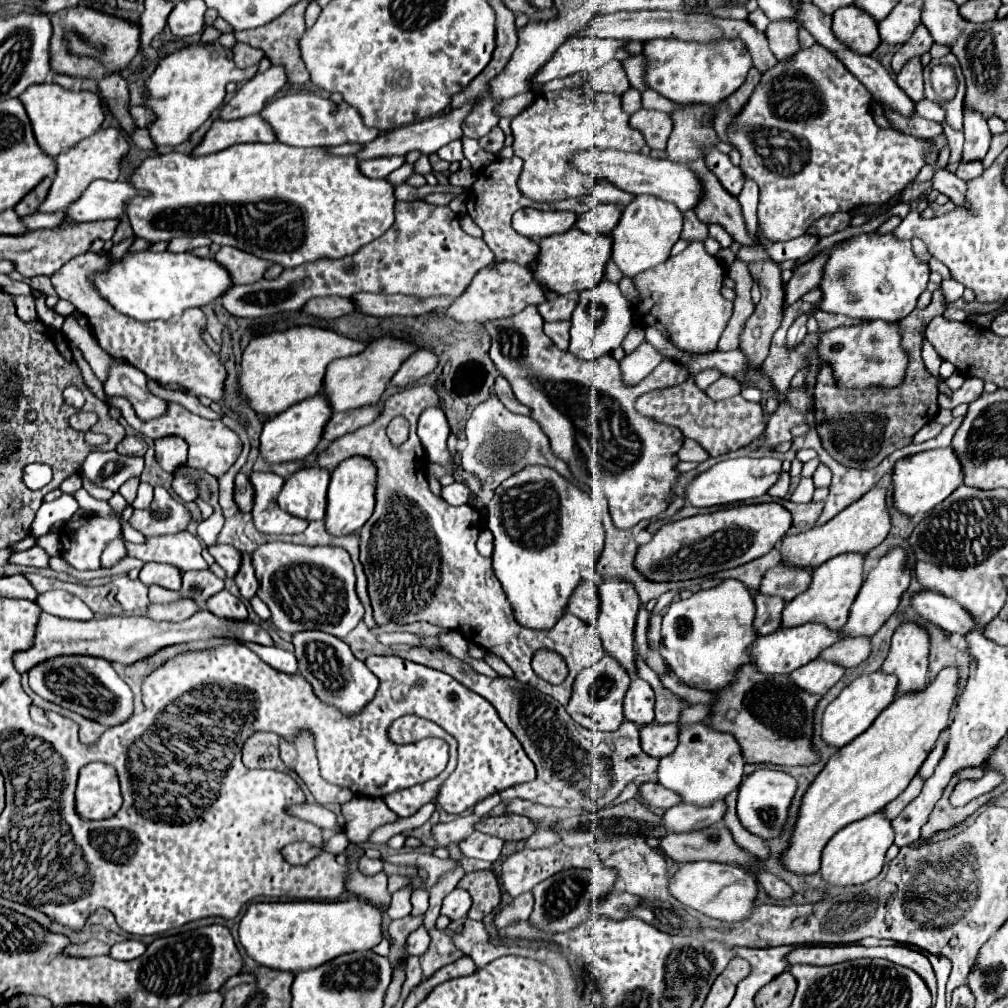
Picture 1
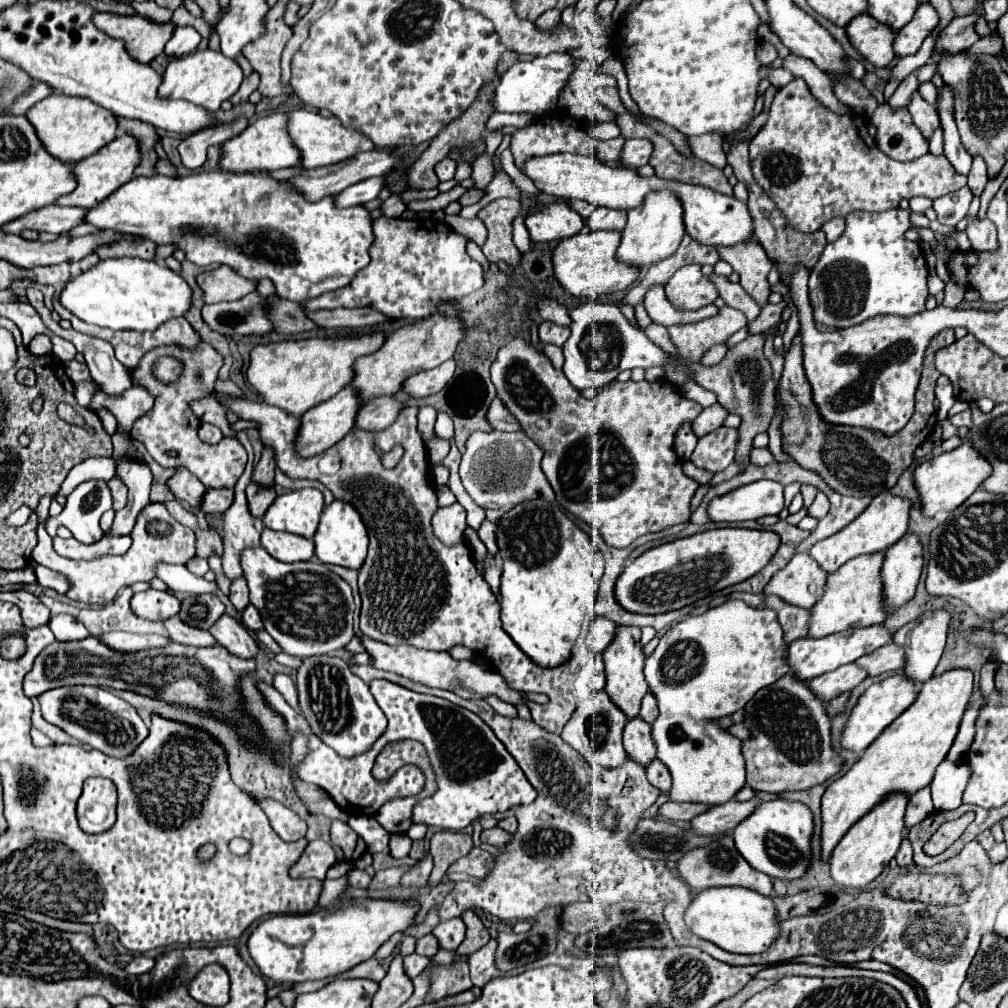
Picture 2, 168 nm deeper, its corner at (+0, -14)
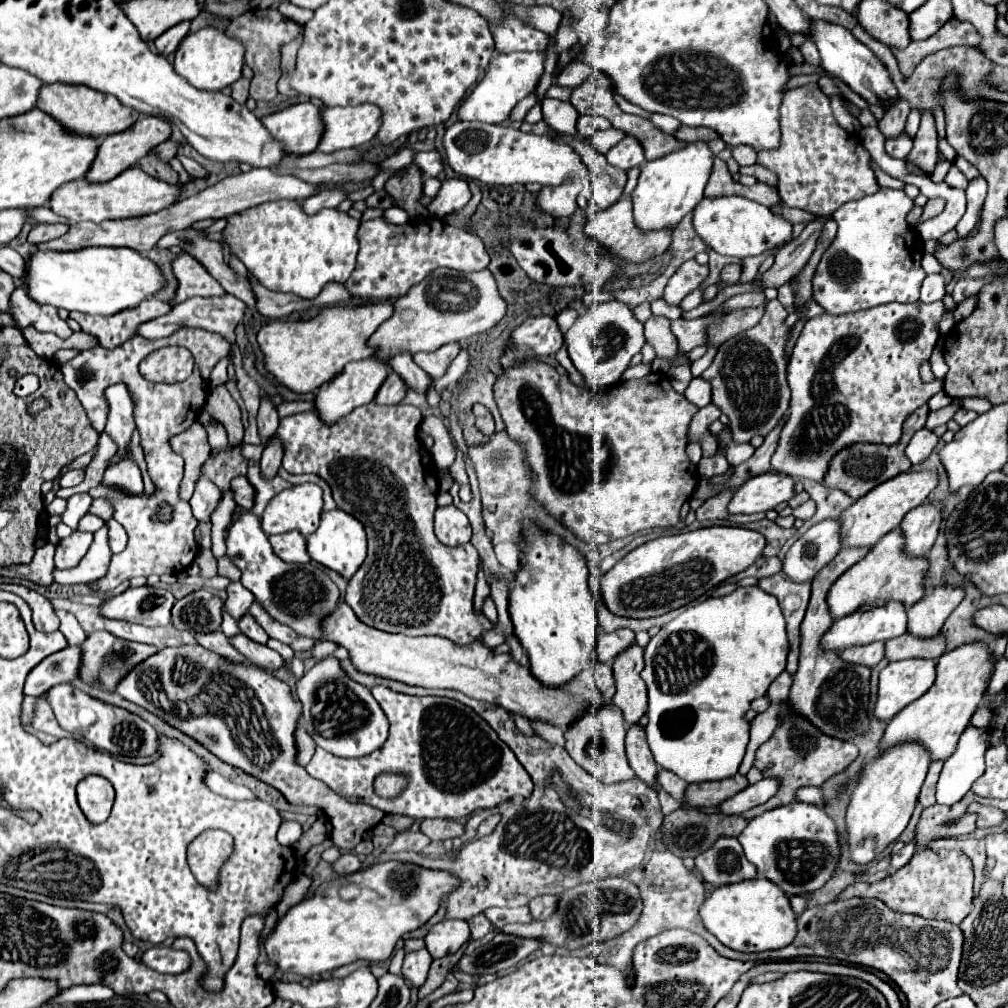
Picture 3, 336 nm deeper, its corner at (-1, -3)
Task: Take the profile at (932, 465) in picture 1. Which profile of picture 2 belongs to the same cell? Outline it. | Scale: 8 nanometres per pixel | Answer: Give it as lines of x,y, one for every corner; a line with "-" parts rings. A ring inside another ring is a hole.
969,440
951,452
941,452
929,460
923,460
913,470
913,484
921,498
921,512
927,518
933,518
937,512
953,512
961,502
965,502
981,482
991,474
989,462
973,450

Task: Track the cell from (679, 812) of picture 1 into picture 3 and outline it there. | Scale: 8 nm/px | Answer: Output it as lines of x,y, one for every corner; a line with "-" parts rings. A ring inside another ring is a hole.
770,777
770,779
762,779
754,785
748,785
744,791
740,791
738,795
730,797
726,803
722,803
718,809
724,813
724,815
740,815
756,805
762,805
766,803
770,797
776,795
780,787
780,781

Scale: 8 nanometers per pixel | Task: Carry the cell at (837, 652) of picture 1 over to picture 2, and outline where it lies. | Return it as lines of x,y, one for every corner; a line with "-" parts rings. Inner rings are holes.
891,642
887,646
881,646
879,650
873,650
867,656
859,658
859,662
855,662
855,664
863,666
869,676
879,676
889,670
901,670
903,662
905,662
903,648
897,646
895,642

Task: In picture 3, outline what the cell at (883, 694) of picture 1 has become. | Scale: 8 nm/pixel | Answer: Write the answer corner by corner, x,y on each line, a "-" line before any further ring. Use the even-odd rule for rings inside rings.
904,659
888,663
880,673
874,715
880,721
890,721
898,711
922,697
934,681
936,661
932,659

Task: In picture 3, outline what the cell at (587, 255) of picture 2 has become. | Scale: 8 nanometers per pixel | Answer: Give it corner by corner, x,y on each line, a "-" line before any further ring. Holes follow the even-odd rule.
638,167
630,169
628,171
628,183
624,187
624,195
616,201
616,205
608,207
604,211
598,211
596,217
592,221
588,221
584,227
584,233
592,235
600,245
608,247
610,253
618,255
620,259
634,261
634,263
640,263
640,261
646,261
654,255
664,253
672,243
672,231
648,231
648,235
644,235
644,231
638,231
638,227
634,223
634,215
632,215
632,191
636,187
638,175
640,175

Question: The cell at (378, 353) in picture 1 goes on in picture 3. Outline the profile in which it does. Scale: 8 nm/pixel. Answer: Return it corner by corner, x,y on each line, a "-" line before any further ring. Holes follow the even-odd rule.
436,269
416,283
408,295
396,299
394,307
394,315
368,341
376,347
376,357
382,361
388,361
400,351
408,351
412,355
416,351
436,351
446,343
462,341
492,329
506,315
506,303
500,297
496,281
488,269
470,273

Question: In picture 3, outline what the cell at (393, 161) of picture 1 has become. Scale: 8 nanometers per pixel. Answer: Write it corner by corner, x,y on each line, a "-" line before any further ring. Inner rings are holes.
322,189
316,195
304,199
300,205
304,207
304,211
308,211
310,215
314,215
320,209
334,209
340,201
346,199
346,193
342,189

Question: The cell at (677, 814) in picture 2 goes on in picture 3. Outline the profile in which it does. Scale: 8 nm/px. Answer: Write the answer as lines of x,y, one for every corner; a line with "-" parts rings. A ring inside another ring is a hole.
740,773
724,781
692,783
688,785
688,791
686,791
686,803
690,807
718,807
720,803
734,797
746,787
748,787
748,779

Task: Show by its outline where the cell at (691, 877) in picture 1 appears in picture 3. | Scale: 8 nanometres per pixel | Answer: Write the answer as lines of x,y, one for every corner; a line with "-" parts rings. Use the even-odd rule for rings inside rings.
754,877
750,881
722,885
718,887
700,907
700,917
704,927
716,935
720,943
736,951
770,951
782,949
796,937
796,915
790,907
790,899
764,877

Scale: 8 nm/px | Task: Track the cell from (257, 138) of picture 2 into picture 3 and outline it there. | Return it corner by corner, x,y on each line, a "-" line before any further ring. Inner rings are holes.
296,103
284,111
262,119
274,139
286,145
288,153
306,155
316,151
320,143
320,107
312,103

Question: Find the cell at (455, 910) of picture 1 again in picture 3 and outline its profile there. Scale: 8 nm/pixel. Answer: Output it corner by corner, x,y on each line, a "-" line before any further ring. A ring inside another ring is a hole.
444,919
434,925
426,935
426,949
434,959
440,959
448,953
456,953
470,939
470,929
466,921

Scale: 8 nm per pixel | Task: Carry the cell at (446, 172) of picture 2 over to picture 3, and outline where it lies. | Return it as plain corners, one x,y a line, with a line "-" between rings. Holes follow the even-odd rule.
422,151
422,153
416,153
414,159
412,159
412,163
420,169
424,181
430,179
430,177
436,177
436,175
444,169
442,157
440,157
440,153
436,153
436,151

